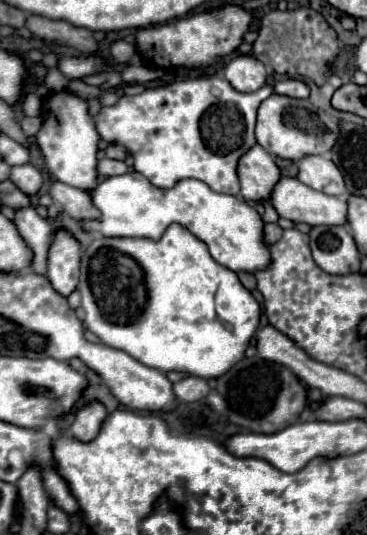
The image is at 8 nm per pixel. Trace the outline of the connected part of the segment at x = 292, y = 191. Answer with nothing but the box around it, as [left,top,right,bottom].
[270,177,346,225]

